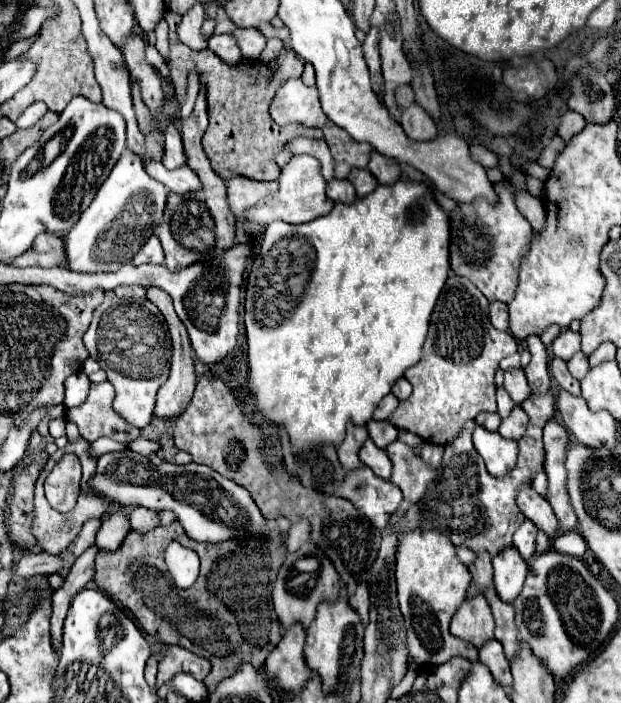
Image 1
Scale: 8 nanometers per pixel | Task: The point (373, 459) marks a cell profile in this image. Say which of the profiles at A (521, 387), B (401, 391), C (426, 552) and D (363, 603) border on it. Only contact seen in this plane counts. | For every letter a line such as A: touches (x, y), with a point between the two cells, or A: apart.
A: apart
B: apart
C: apart
D: apart

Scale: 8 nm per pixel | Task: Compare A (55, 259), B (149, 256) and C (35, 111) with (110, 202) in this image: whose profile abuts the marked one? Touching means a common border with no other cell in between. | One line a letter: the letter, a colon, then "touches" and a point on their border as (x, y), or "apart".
A: touches (64, 252)
B: touches (141, 247)
C: apart

